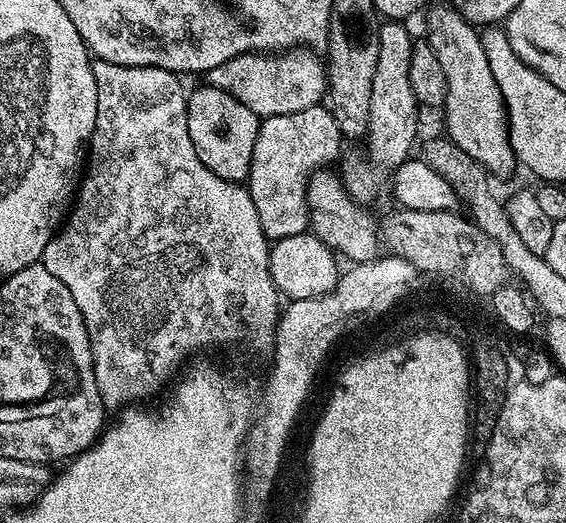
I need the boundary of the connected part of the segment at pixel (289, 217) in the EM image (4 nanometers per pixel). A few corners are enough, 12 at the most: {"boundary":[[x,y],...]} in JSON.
{"boundary":[[325,105],[260,120],[247,190],[266,239],[310,230],[309,179],[342,158]]}

